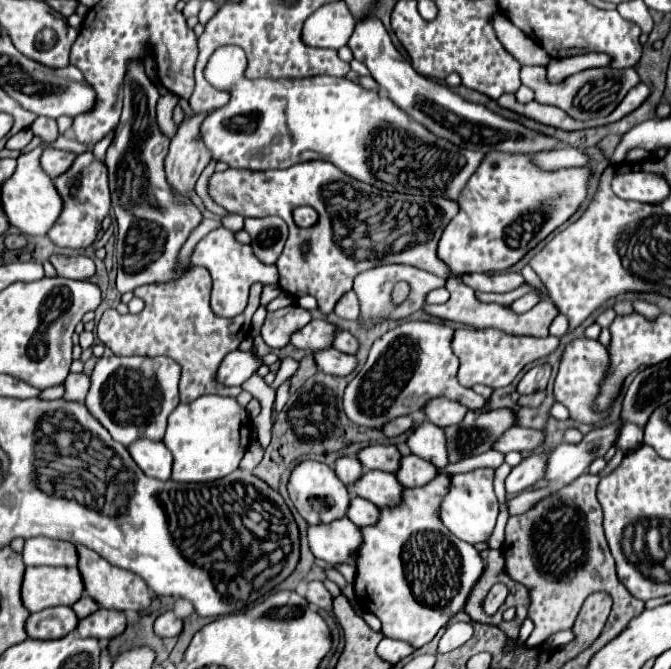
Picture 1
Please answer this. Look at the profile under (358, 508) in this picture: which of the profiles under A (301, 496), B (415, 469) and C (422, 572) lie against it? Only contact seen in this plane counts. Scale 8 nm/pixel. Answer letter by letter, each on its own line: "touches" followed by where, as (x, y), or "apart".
A: touches (348, 506)
B: apart
C: touches (376, 522)

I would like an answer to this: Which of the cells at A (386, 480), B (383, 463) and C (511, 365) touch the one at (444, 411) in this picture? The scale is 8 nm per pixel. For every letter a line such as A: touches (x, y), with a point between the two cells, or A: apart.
A: apart
B: apart
C: apart

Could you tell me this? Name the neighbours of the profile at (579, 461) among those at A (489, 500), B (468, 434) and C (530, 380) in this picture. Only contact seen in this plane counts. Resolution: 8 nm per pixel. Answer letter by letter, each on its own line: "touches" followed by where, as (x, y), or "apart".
A: apart
B: apart
C: apart

